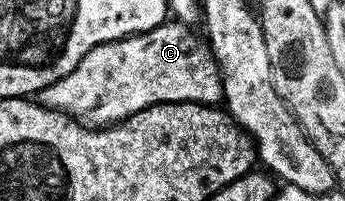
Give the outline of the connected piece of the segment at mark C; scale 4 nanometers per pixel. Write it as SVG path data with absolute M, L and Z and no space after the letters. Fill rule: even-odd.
M168 20L144 34L103 42L90 50L69 76L61 76L61 80L40 90L37 101L40 106L60 110L68 118L92 128L122 122L130 114L159 102L218 103L223 97L219 63L190 32L186 25Z

